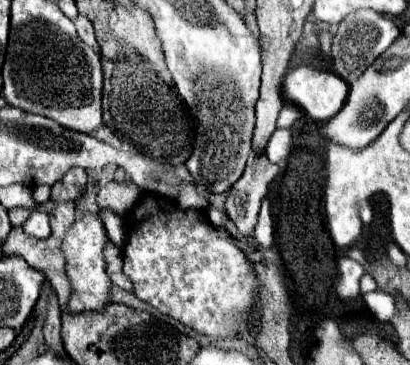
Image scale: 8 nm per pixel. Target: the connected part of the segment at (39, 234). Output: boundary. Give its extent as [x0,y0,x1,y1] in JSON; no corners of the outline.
[22,211,52,239]

